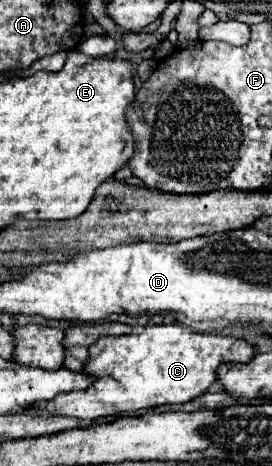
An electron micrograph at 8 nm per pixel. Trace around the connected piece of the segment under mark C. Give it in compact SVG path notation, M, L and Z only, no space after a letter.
M149 325L139 335L103 337L95 341L83 367L83 373L95 377L87 391L71 391L49 403L37 401L31 409L93 421L165 403L187 403L217 381L217 367L221 363L247 363L253 355L255 349L243 339L193 333L181 325Z

